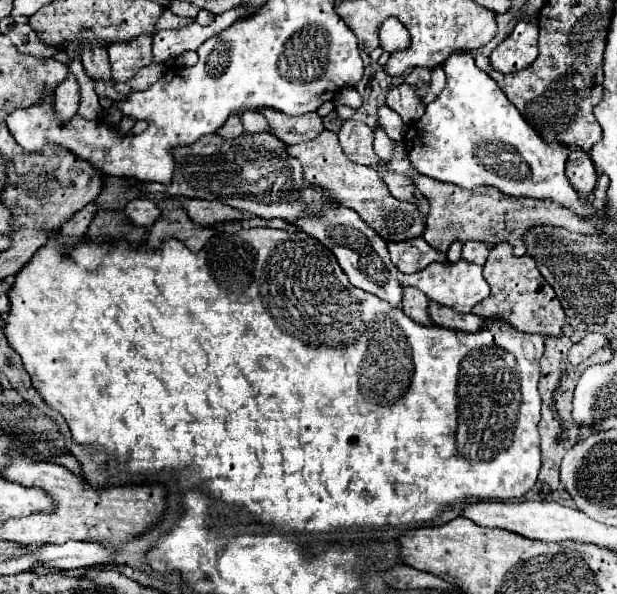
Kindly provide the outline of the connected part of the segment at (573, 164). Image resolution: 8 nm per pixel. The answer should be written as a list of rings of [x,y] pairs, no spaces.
[[[582,149],[570,151],[570,157],[566,161],[566,177],[570,179],[570,183],[582,197],[588,197],[594,191],[596,169],[586,151],[582,151]]]

